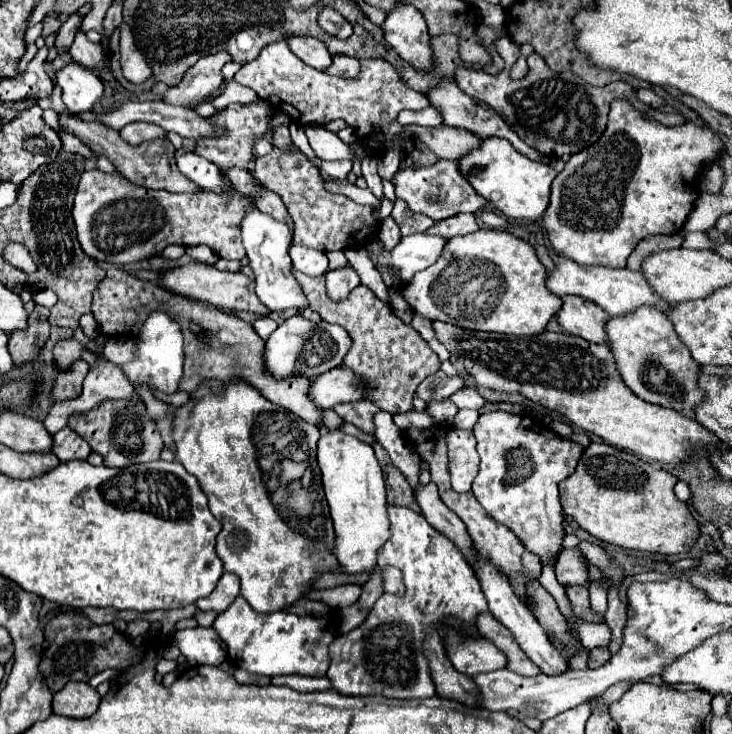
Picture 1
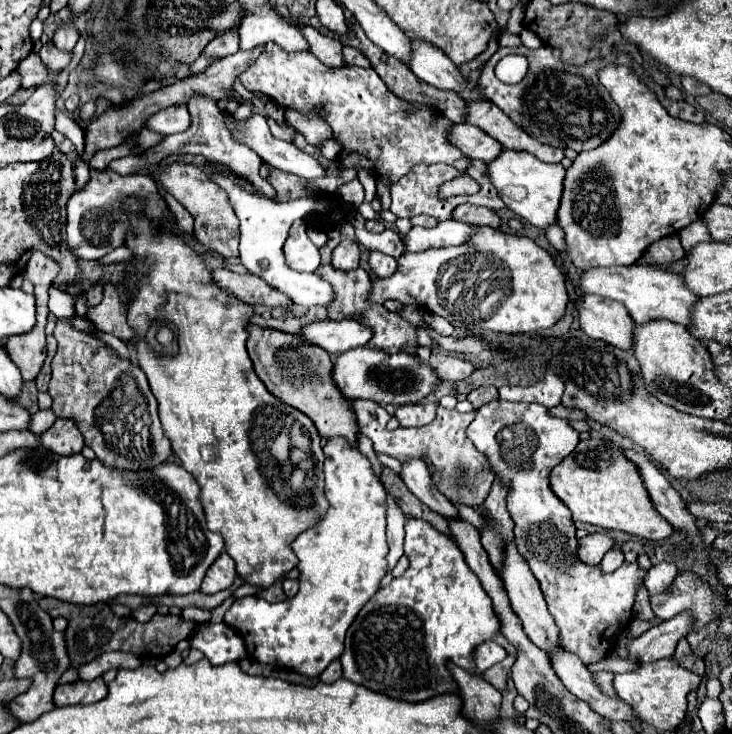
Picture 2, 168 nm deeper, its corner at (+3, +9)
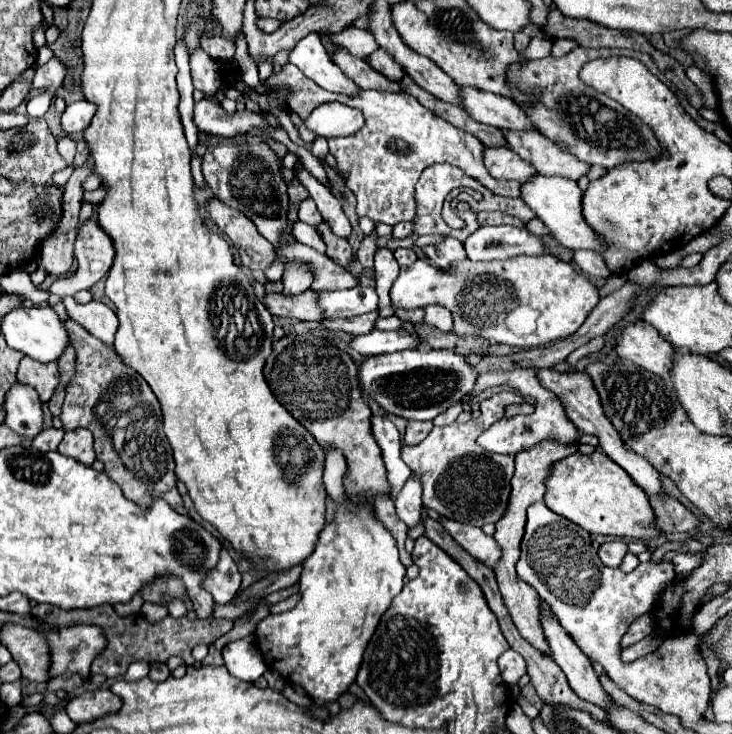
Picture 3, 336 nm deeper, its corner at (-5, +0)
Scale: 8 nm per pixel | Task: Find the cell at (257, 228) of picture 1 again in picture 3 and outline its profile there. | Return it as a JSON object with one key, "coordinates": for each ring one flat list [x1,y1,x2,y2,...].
{"coordinates":[[357,285,355,289,345,291,319,291,319,303,325,309,327,319,339,319,377,311,379,297,375,287]]}

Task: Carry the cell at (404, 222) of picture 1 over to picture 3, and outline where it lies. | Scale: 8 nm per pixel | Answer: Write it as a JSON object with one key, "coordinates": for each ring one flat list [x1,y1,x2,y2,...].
{"coordinates":[[447,237,439,247,425,247,423,251,433,261,433,265,437,265,439,269,447,269,447,271,453,271,455,261,467,257,463,243,453,237]]}

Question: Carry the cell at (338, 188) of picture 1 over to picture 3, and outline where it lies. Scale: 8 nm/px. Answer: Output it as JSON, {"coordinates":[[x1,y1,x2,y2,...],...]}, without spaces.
{"coordinates":[[301,169,299,171,299,179,301,183,307,187,311,199,317,203,319,207,319,213,323,217,323,221,329,223,331,231,343,239,349,239,353,227,347,219,347,215,343,213,343,207,341,207,341,201,329,191,329,187,321,185,307,169]]}

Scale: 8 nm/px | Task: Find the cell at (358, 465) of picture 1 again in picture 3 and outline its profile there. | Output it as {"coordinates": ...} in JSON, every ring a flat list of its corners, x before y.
{"coordinates":[[349,499,347,505,339,507,337,503,337,515,333,523,321,531,313,555,303,563,303,573,299,579,301,599,293,609,281,615,269,615,257,625,255,637,267,667,281,673,289,683,303,687,315,705,337,701,339,695,347,693,355,681,365,647,381,621,381,615,389,609,393,597,401,591,403,577,405,567,399,561,397,543,391,533,375,519,373,505,355,505]]}

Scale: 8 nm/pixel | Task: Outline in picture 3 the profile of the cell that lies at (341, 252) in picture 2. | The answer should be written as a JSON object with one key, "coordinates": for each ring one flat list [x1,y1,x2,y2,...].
{"coordinates":[[375,233,365,235,365,239,361,241,361,247,357,251,357,263,361,263,363,267,373,267,373,257,377,251,377,243,375,243]]}

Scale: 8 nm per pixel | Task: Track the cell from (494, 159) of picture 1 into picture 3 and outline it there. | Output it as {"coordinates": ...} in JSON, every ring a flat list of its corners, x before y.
{"coordinates":[[535,175,529,183,523,183,523,191,521,191,521,199,527,201,527,205,531,205,531,209,537,213,537,217,551,229,553,237,565,245,567,249,591,249,595,253,603,253,603,249,607,247,607,241,603,241,585,221,583,211,581,211,581,199,583,191,579,189,579,185,575,181,563,179,563,177,543,177,543,175]]}

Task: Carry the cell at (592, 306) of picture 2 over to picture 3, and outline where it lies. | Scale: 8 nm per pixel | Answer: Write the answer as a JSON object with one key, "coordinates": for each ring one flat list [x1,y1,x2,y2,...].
{"coordinates":[[635,321,627,325,619,337,617,355,621,359,637,363,655,375,669,377,675,347,669,341,663,341,659,331,647,321]]}

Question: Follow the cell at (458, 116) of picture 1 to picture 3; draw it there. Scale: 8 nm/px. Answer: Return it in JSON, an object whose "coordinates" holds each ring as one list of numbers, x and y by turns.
{"coordinates":[[503,131,507,137,509,147,523,157,525,161,533,163,537,173,547,177,565,177,571,181,579,181,591,169,591,165,579,161,559,145,551,143,551,139,543,137,539,131]]}

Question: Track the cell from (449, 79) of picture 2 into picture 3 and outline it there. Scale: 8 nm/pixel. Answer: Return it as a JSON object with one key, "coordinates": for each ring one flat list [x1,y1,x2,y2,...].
{"coordinates":[[461,87,461,95,463,95,465,111,479,123,485,123,497,129,507,129,507,131,535,129,527,113,523,113,523,107,519,107,515,101,507,97,485,93,479,89,469,89,469,87]]}

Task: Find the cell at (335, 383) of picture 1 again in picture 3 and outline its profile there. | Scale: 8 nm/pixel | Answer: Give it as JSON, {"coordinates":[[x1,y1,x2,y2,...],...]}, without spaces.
{"coordinates":[[427,343,413,351,367,357,361,365,359,379,365,395,371,395,387,413,409,421,431,421,451,405,463,403,473,393,477,371,467,357,451,349,431,349]]}

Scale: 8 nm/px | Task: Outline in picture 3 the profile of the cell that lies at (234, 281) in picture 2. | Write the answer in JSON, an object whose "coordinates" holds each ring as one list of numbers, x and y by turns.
{"coordinates":[[305,291,297,297,285,297,281,293,267,295,263,299,271,315,277,317,293,317,299,321,323,321,323,309,319,309,319,299,315,291]]}

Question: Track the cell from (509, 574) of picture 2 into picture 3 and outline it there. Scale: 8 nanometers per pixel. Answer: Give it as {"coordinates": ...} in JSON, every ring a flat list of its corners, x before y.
{"coordinates":[[541,601,541,625,545,629,549,647,551,647,551,659,563,669,567,675,567,681,571,689,585,701,591,701,593,705,599,705,607,711,607,705,611,705,611,699,607,691,601,687,597,673,591,667,591,661,583,657,583,651,571,641,571,637,561,629,559,621,551,613,549,605]]}

